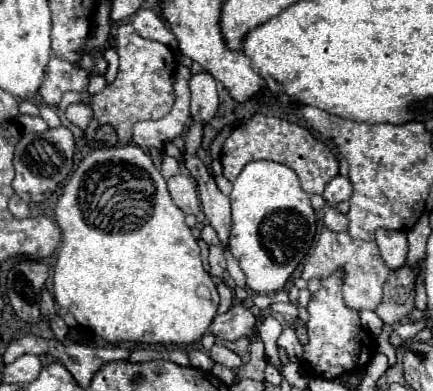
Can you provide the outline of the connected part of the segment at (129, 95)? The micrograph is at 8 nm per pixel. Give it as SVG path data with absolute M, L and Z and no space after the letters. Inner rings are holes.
M124 23L118 27L116 37L116 51L120 57L120 69L114 79L102 93L88 97L88 93L64 93L60 105L56 105L60 111L64 111L70 103L76 101L88 101L94 109L94 117L98 119L98 128L108 124L112 125L118 133L121 144L129 144L132 137L132 125L136 121L144 119L162 119L170 113L174 105L174 91L172 91L172 73L176 71L176 59L174 53L158 43L140 37L130 23ZM174 69L174 71L172 71Z

